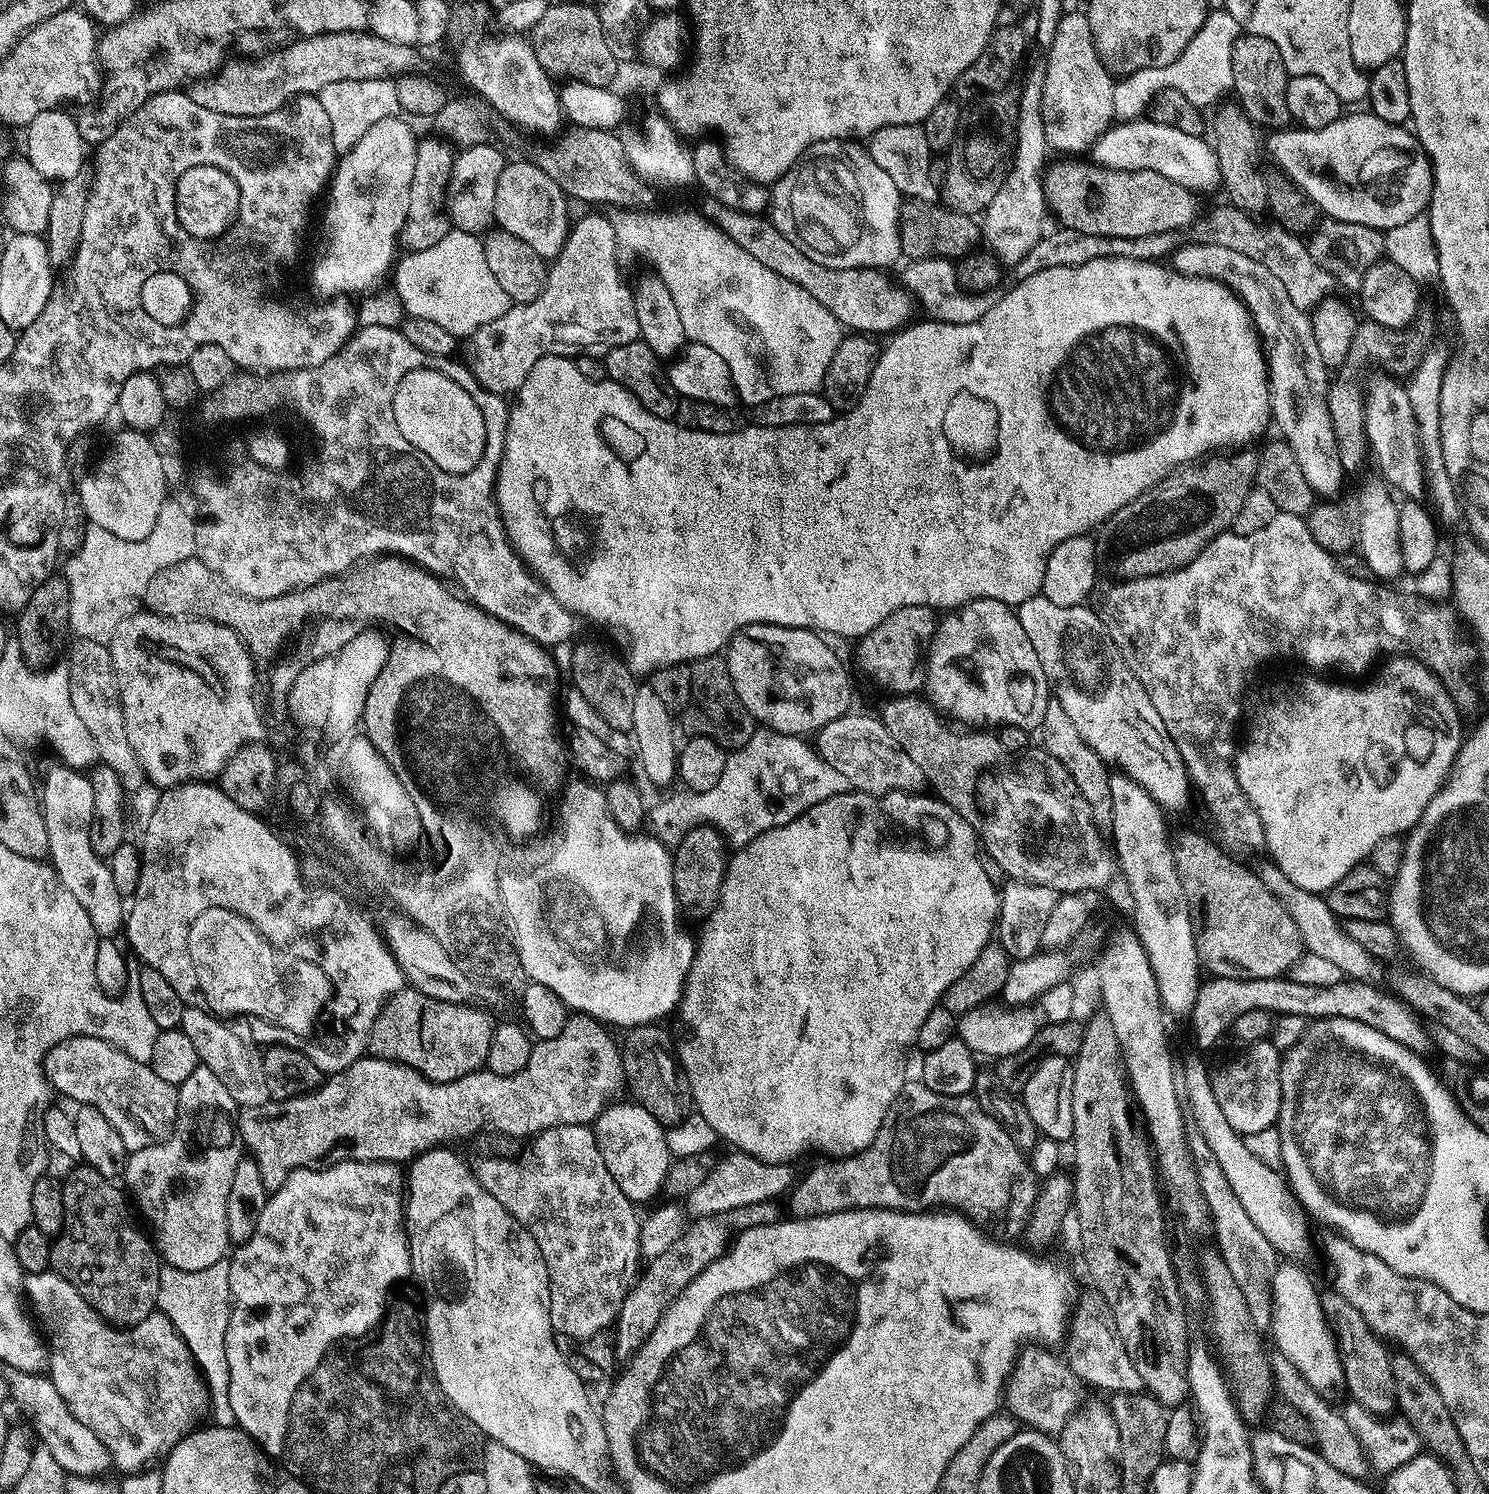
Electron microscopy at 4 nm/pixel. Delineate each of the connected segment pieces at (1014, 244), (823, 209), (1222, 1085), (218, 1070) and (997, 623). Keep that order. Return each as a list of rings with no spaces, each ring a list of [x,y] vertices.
[[[1036,74],[1030,77],[1028,89],[1020,96],[1014,159],[1009,165],[1007,178],[1003,180],[998,193],[994,194],[990,206],[985,208],[980,222],[983,243],[988,244],[987,249],[999,262],[1010,268],[1015,268],[1044,235],[1042,228],[1044,216],[1046,217],[1048,211],[1040,167],[1043,166],[1044,159],[1050,155],[1050,149],[1040,113],[1040,87],[1043,84],[1043,75]]]
[[[820,140],[803,153],[790,171],[770,188],[770,219],[773,224],[806,258],[831,268],[888,267],[901,259],[900,205],[902,197],[890,174],[874,162],[867,149],[842,140]]]
[[[1265,1038],[1249,1043],[1241,1056],[1233,1058],[1229,1064],[1211,1073],[1214,1098],[1226,1114],[1230,1126],[1241,1136],[1258,1134],[1258,1130],[1273,1127],[1280,1118],[1280,1074],[1282,1071],[1282,1052]]]
[[[185,1007],[179,1029],[193,1043],[194,1050],[198,1051],[201,1065],[213,1070],[218,1080],[222,1082],[222,1086],[229,1091],[230,1098],[234,1100],[237,1107],[253,1108],[266,1104],[271,1096],[266,1087],[259,1051],[246,1040],[245,1043],[234,1029],[227,1028],[224,1024],[227,1023],[213,1016],[211,1012]]]
[[[972,600],[945,616],[926,648],[925,695],[932,706],[976,730],[1005,724],[1032,730],[1035,724],[1043,725],[1050,685],[1015,611],[997,600]]]

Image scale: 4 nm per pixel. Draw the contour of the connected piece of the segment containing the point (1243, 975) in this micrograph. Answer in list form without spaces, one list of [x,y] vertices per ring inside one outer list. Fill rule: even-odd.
[[[1196,832],[1175,837],[1172,857],[1182,878],[1182,890],[1193,905],[1200,904],[1196,953],[1212,976],[1239,980],[1280,978],[1302,955],[1298,926],[1282,902],[1255,871],[1231,860],[1218,845]]]

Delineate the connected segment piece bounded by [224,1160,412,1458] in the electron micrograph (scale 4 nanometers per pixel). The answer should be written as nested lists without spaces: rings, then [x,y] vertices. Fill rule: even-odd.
[[[344,1160],[341,1164],[329,1163],[319,1168],[299,1168],[290,1173],[286,1182],[277,1192],[269,1195],[266,1206],[262,1210],[262,1218],[258,1218],[258,1226],[254,1234],[245,1244],[239,1245],[231,1253],[228,1265],[230,1266],[230,1290],[232,1291],[232,1303],[228,1313],[228,1325],[226,1326],[226,1338],[224,1349],[226,1350],[226,1362],[230,1382],[228,1383],[228,1397],[230,1398],[230,1410],[232,1420],[243,1428],[257,1444],[263,1448],[264,1453],[270,1458],[283,1457],[286,1452],[286,1441],[283,1439],[285,1424],[285,1409],[288,1408],[288,1400],[293,1388],[316,1364],[320,1354],[324,1351],[324,1345],[328,1344],[335,1336],[344,1333],[361,1332],[376,1320],[380,1312],[380,1302],[389,1303],[388,1291],[399,1280],[409,1279],[412,1276],[412,1255],[408,1249],[408,1229],[406,1227],[406,1176],[401,1165],[386,1160]]]

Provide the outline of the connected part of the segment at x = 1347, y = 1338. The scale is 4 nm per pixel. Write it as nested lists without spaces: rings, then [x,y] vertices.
[[[1334,1290],[1320,1292],[1323,1315],[1328,1319],[1328,1324],[1332,1327],[1332,1332],[1336,1335],[1336,1345],[1340,1351],[1340,1361],[1344,1371],[1344,1386],[1349,1396],[1355,1403],[1362,1405],[1367,1412],[1375,1414],[1377,1417],[1384,1418],[1389,1414],[1395,1413],[1396,1395],[1394,1394],[1394,1374],[1390,1370],[1392,1356],[1386,1347],[1385,1341],[1370,1330],[1366,1318],[1342,1298]]]

